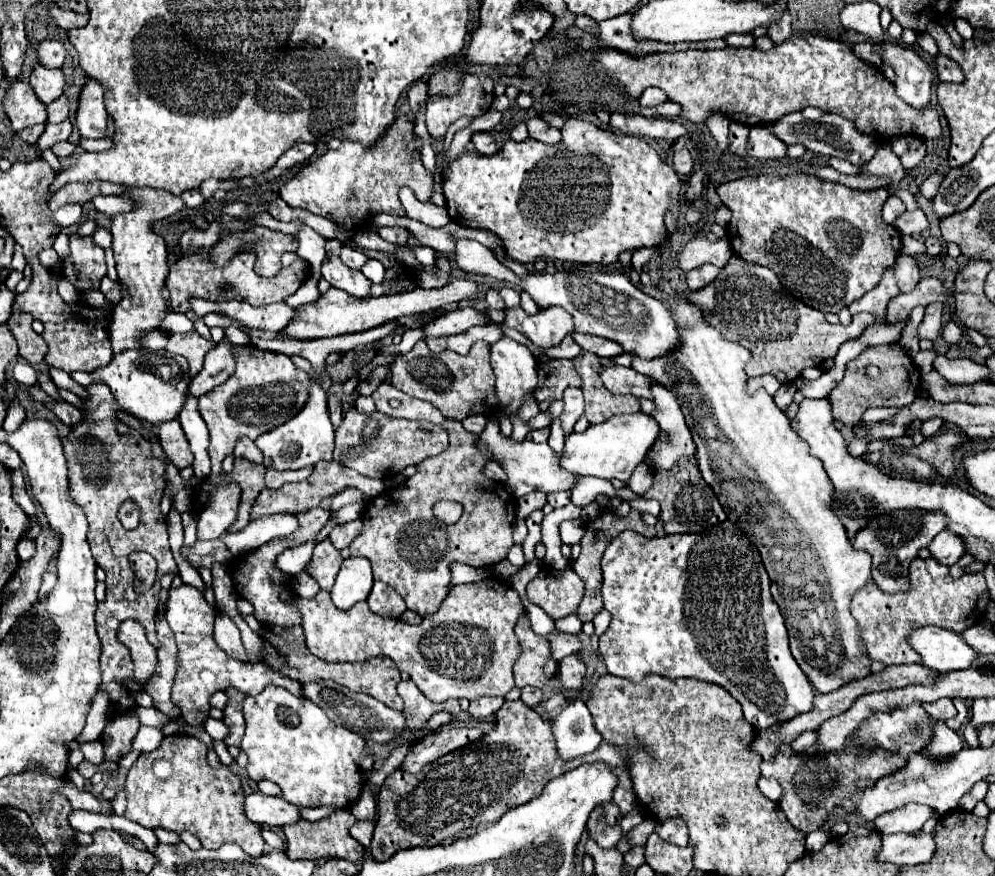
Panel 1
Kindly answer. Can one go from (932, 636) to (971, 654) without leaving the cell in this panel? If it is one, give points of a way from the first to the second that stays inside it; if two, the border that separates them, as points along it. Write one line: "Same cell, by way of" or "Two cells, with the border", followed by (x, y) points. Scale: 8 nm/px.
Same cell, by way of (961, 655)

